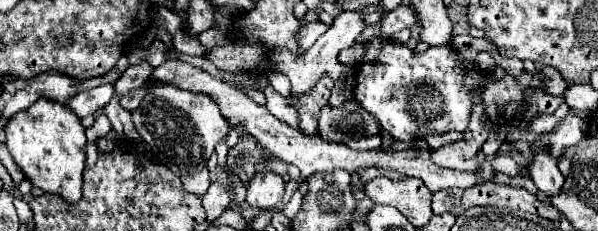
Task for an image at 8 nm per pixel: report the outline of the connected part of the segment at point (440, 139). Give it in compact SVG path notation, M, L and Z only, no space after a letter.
M449 130L449 132L443 132L443 134L427 134L427 138L423 138L423 140L429 144L431 150L437 150L437 148L449 144L449 142L459 140L459 138L461 138L461 132L453 132L453 130Z

